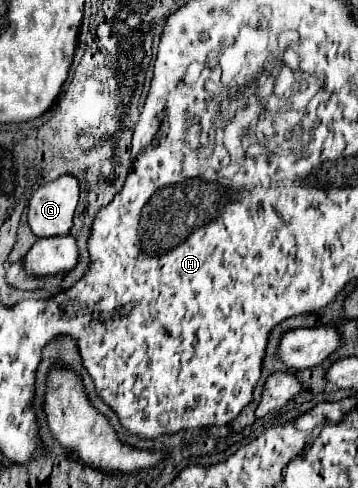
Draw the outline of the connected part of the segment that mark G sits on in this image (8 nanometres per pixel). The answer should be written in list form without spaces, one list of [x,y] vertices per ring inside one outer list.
[[[60,176],[40,186],[30,198],[30,228],[38,238],[68,234],[78,204],[78,180]]]

